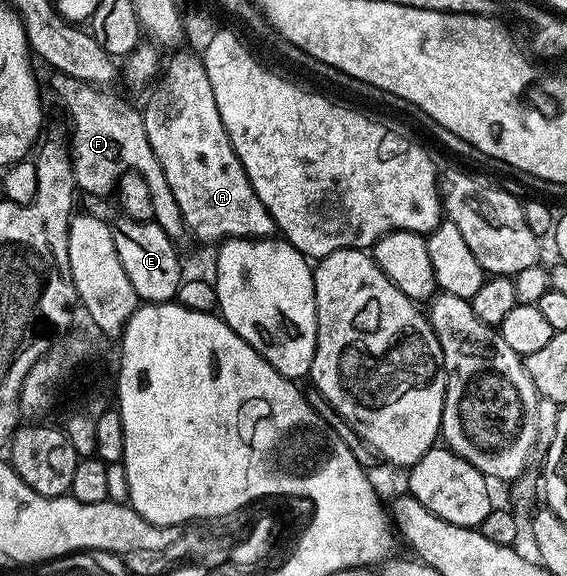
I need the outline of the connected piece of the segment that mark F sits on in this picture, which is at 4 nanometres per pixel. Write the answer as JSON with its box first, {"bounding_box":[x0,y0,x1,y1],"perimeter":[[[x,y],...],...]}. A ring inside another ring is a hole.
{"bounding_box":[52,72,187,243],"perimeter":[[[54,72],[52,76],[53,89],[61,96],[61,105],[73,128],[71,156],[78,190],[82,194],[90,193],[93,197],[105,197],[116,190],[117,180],[127,170],[143,175],[143,179],[147,179],[151,203],[155,207],[153,220],[159,227],[163,227],[163,231],[167,231],[173,242],[181,243],[187,237],[183,211],[179,211],[179,203],[175,203],[175,195],[171,195],[167,175],[163,175],[163,167],[159,167],[155,151],[151,151],[142,110],[124,101],[119,94],[109,93],[113,91],[108,88],[88,85],[85,81],[68,77],[66,73]]]}

